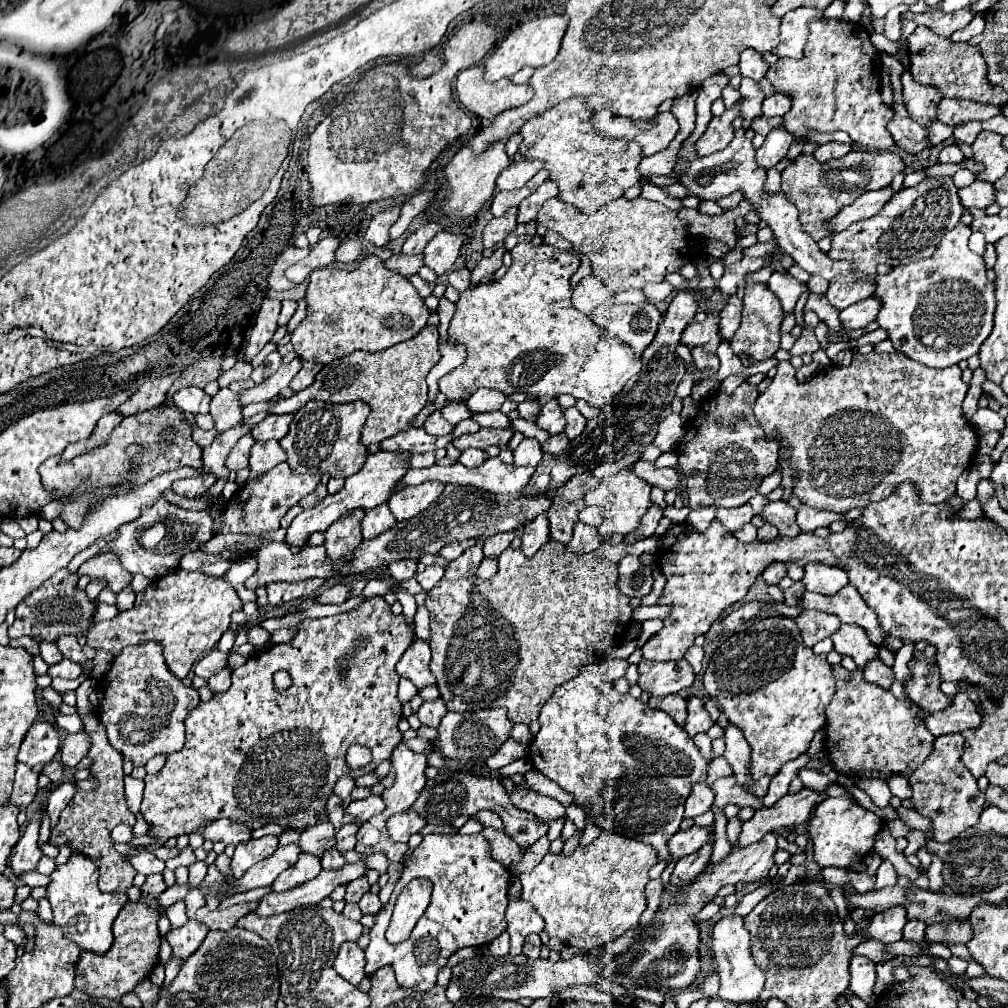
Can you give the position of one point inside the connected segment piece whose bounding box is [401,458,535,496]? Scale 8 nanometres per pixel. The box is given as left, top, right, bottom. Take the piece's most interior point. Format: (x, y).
(494, 476)

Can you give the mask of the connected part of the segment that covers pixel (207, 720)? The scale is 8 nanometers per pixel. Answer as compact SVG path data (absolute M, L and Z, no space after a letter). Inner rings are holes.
M375 596L375 598L369 598L369 600L361 602L357 608L353 608L349 612L343 612L343 614L337 614L337 616L305 618L303 622L297 624L297 632L295 632L295 636L289 642L275 644L275 646L271 646L267 650L261 650L261 652L255 652L251 658L247 658L247 662L241 668L231 672L231 688L227 692L213 694L213 698L209 702L201 702L195 710L189 712L189 716L185 718L187 738L185 738L183 748L179 752L175 752L175 754L169 754L165 766L157 774L153 774L153 776L147 774L145 776L145 792L143 792L143 802L141 802L141 814L151 824L151 832L149 834L159 836L157 842L147 844L145 848L147 850L155 850L157 846L163 846L167 842L167 838L179 836L181 832L191 834L191 832L195 832L199 828L201 822L215 820L215 818L229 818L229 820L241 822L241 824L245 824L249 828L261 828L261 826L267 826L267 824L273 822L273 824L279 824L279 826L285 826L285 828L293 828L293 830L307 830L307 828L311 828L311 826L315 826L319 822L325 822L327 814L321 808L325 806L329 794L333 792L335 780L345 776L345 774L349 774L349 776L371 774L383 760L391 760L393 750L403 740L403 736L401 736L401 732L397 728L398 722L402 718L403 704L397 698L399 674L395 672L395 664L403 656L403 652L409 648L411 640L413 640L411 626L405 622L403 614L401 616L393 616L391 606L381 596ZM279 670L289 672L289 676L293 680L293 684L287 690L283 690L283 692L277 690L275 682L273 682L273 676ZM349 744L369 746L371 752L373 752L371 764L361 768L361 770L351 770L347 766L347 762L345 762L345 752L347 752Z

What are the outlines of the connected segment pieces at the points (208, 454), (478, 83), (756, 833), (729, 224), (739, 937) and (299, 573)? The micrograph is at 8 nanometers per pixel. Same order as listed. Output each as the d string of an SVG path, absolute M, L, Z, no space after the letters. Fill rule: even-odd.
M237 424L237 426L229 428L229 430L217 434L215 440L213 440L213 444L209 444L209 446L203 448L203 470L207 470L207 474L215 474L217 482L201 498L222 493L223 484L227 482L227 476L229 476L229 470L225 468L225 458L227 458L229 450L235 446L235 442L241 436L249 434L249 432L251 432L251 426Z
M483 66L463 70L455 80L455 90L461 104L485 120L493 120L499 112L517 108L533 98L529 84L517 86L509 78L485 82Z
M803 788L797 794L787 794L783 796L775 806L771 808L761 808L753 814L751 820L743 822L741 834L737 838L735 846L749 846L757 840L761 840L767 832L777 830L777 828L791 828L797 824L803 824L811 810L815 808L819 796L811 788Z
M741 200L737 208L725 210L719 216L701 214L699 210L691 210L691 208L681 208L679 220L687 222L687 232L693 236L717 238L729 246L735 246L735 228L737 228L735 220L745 216L751 210L755 210L755 206L751 206L751 202L747 200Z
M733 914L721 918L713 926L713 936L711 936L711 952L717 962L717 970L721 976L721 988L719 988L719 998L731 1000L731 1002L755 1002L759 998L759 992L763 990L765 984L765 974L763 970L757 968L757 964L751 958L749 950L749 934L743 926L743 918Z
M271 542L267 546L263 546L257 554L257 572L253 576L249 576L245 580L245 588L249 590L257 590L259 586L265 586L267 582L299 582L299 580L307 580L307 578L331 578L333 574L333 566L325 554L323 546L303 546L303 550L293 552L291 546L287 546L285 542Z

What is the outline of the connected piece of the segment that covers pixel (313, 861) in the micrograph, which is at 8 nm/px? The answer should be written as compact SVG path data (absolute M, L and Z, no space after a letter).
M299 854L299 862L285 870L271 886L273 890L289 890L295 888L307 880L313 880L321 872L321 858L313 854Z

